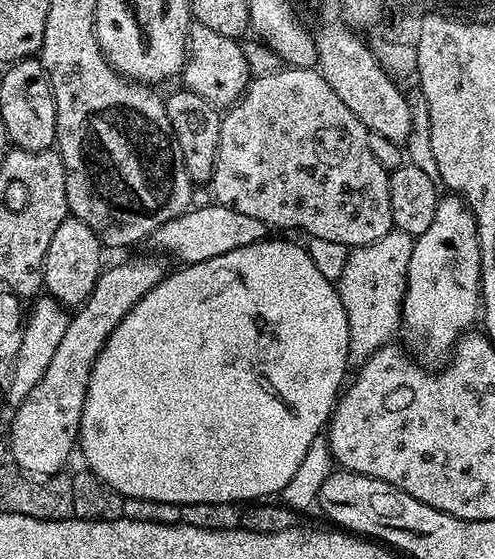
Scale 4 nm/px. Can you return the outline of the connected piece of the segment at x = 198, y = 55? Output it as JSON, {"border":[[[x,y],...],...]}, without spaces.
{"border":[[[193,21],[189,27],[184,77],[184,88],[191,90],[195,95],[203,95],[207,103],[218,107],[235,104],[251,80],[241,45],[232,37],[224,37],[219,35],[219,31],[211,31],[211,27],[203,27],[203,23],[198,21]]]}

